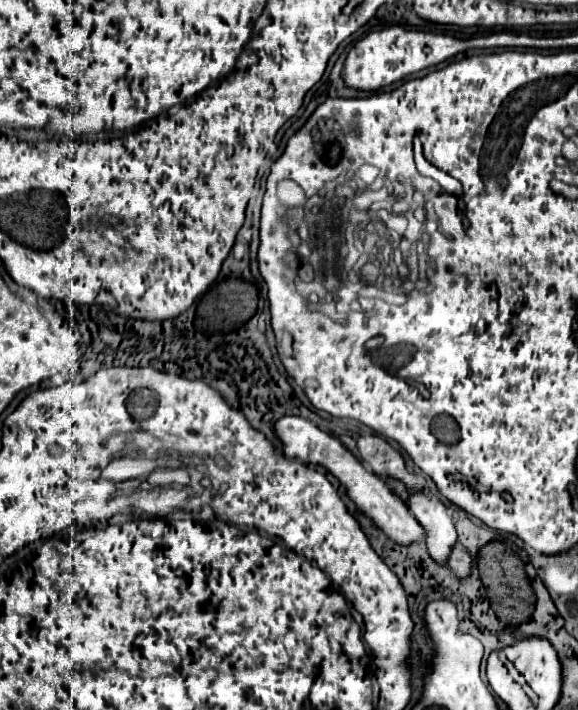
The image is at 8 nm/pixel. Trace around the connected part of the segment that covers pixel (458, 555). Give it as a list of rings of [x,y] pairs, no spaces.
[[[456,543],[456,545],[450,547],[450,555],[446,557],[444,565],[450,569],[450,573],[458,581],[462,581],[462,579],[468,579],[472,575],[474,557],[472,557],[472,553],[466,547],[462,547],[460,543]]]

